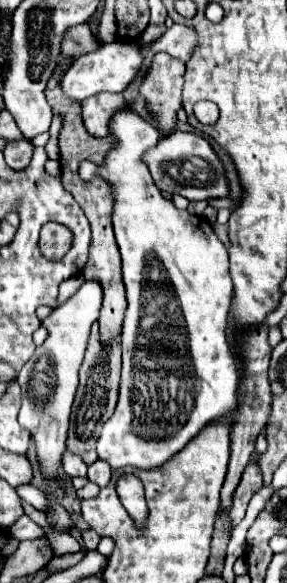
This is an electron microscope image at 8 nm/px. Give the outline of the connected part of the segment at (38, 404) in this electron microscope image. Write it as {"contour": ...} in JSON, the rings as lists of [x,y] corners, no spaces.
{"contour":[[[85,282],[75,296],[71,296],[65,304],[55,308],[45,320],[43,326],[49,330],[49,336],[43,346],[31,356],[31,360],[21,368],[17,382],[21,386],[21,410],[19,424],[31,432],[37,448],[37,460],[41,474],[47,482],[59,480],[59,468],[63,462],[63,452],[67,450],[67,428],[73,398],[77,392],[77,372],[83,362],[83,354],[87,348],[87,338],[91,324],[99,318],[101,308],[101,286],[97,282]]]}

